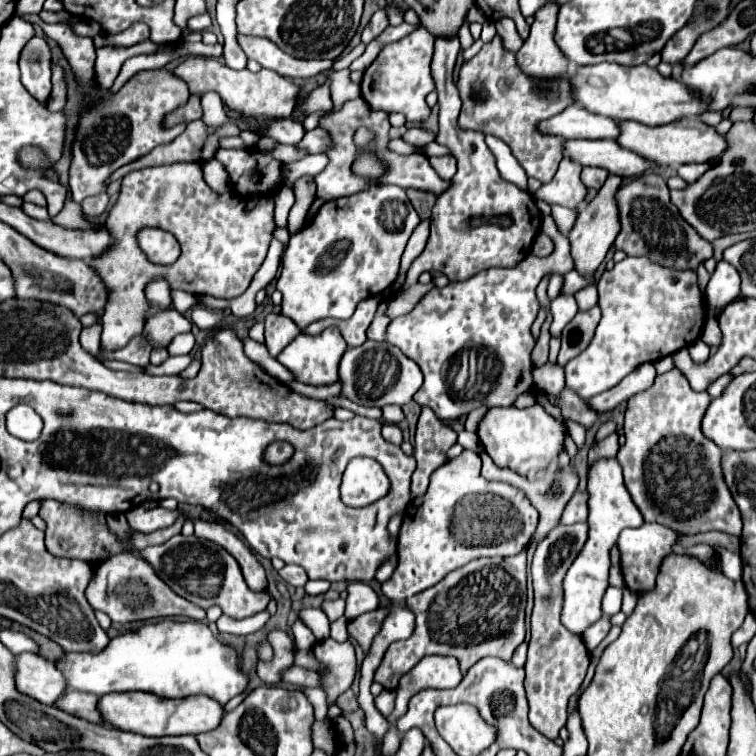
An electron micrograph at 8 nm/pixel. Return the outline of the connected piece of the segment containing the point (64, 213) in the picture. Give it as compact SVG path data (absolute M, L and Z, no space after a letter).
M68 192L62 211L52 219L52 223L64 229L98 229L100 227L98 223L88 221L82 215L82 207L72 199L71 192Z

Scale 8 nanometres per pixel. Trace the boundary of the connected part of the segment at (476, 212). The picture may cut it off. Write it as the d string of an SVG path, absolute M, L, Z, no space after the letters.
M454 37L454 41L436 41L436 51L434 51L434 59L432 59L432 79L436 83L438 107L440 107L440 129L436 135L436 143L450 149L450 153L458 161L458 171L450 179L450 187L442 195L438 195L438 199L432 207L432 217L430 217L432 227L430 227L428 243L426 243L424 251L412 261L404 285L416 283L418 275L424 271L440 271L450 281L464 281L464 279L476 275L480 269L514 267L530 253L532 239L538 235L538 231L542 227L542 215L540 215L540 209L538 209L534 197L528 191L520 189L518 185L508 183L500 177L500 173L496 169L496 161L494 161L488 145L484 143L484 133L472 131L472 129L462 129L458 125L460 95L456 93L456 87L452 81L452 71L454 71L458 53L460 53L458 37Z

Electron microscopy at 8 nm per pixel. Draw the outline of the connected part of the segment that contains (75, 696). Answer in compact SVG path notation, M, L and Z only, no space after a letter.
M64 691L58 699L56 699L56 707L66 711L66 713L72 713L76 717L82 717L86 721L96 721L96 723L102 723L100 721L100 713L96 713L96 701L100 697L96 695L90 695L90 693L80 693L80 691Z

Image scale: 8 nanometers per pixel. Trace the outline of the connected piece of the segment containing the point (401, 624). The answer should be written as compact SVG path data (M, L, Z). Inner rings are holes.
M464 451L460 457L450 459L444 467L436 469L430 477L428 491L422 497L416 497L408 503L402 519L402 527L398 533L398 565L392 575L382 585L382 593L390 603L390 611L374 637L370 649L366 651L360 666L363 669L363 681L360 681L358 703L366 713L366 727L374 735L376 741L382 741L384 733L388 731L388 721L380 715L374 707L374 697L370 693L370 685L374 679L374 671L378 669L386 647L392 641L408 639L414 631L414 613L408 609L406 599L436 585L442 581L450 571L466 565L478 557L508 557L520 553L538 525L538 513L532 509L532 503L520 489L504 483L486 481L480 475L480 455L472 451ZM470 495L470 513L466 515L466 527L456 527L452 531L452 517L456 515L456 505ZM484 497L484 501L478 501Z

